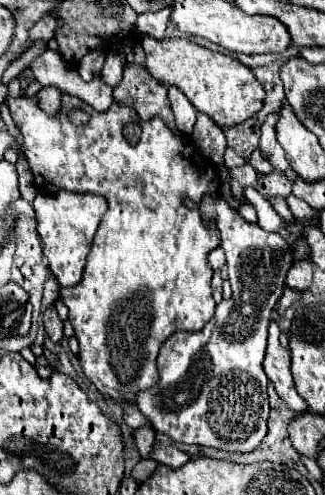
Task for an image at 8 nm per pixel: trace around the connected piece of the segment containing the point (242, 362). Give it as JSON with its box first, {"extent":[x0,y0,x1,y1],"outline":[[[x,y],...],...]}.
{"extent":[136,194,292,452],"outline":[[[204,194],[198,204],[206,228],[218,232],[220,248],[226,252],[228,280],[232,284],[232,298],[222,300],[216,306],[214,318],[198,332],[176,332],[172,334],[158,354],[160,382],[136,396],[138,410],[152,422],[156,432],[170,436],[176,442],[212,446],[228,452],[250,452],[266,436],[268,420],[268,378],[262,370],[262,360],[266,352],[268,324],[272,320],[272,308],[282,296],[284,278],[292,266],[290,244],[274,232],[262,230],[258,224],[242,220],[220,194]]]}

